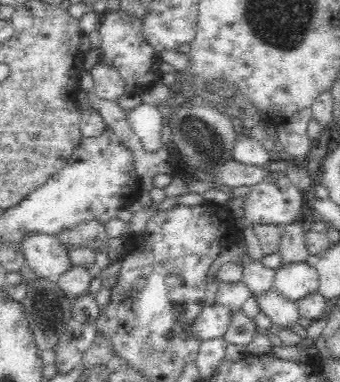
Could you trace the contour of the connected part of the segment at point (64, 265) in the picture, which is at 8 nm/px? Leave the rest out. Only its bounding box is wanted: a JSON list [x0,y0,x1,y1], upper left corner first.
[20,233,75,279]

